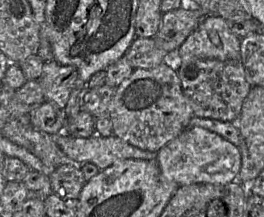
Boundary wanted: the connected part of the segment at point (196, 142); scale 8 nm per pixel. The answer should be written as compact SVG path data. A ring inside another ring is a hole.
M188 127L162 147L156 161L161 174L179 186L190 184L228 184L238 180L242 150L215 132L203 127Z

